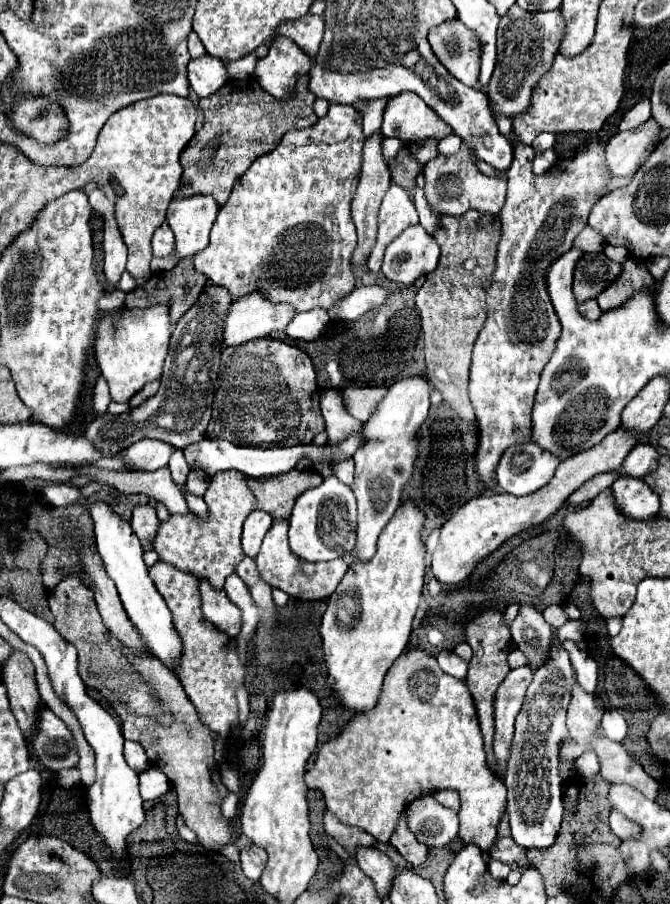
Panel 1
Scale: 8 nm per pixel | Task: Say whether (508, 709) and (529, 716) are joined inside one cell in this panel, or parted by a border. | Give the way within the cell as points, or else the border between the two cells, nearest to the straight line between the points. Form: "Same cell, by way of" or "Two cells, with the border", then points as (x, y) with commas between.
Two cells, with the border (504, 779), (515, 735), (516, 717), (521, 711), (528, 687), (531, 685), (534, 676), (534, 671)

